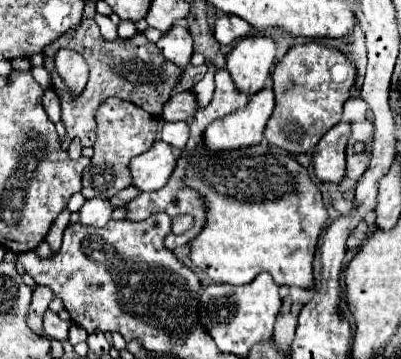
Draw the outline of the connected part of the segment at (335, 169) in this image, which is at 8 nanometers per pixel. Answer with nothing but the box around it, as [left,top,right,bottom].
[313,123,349,183]

